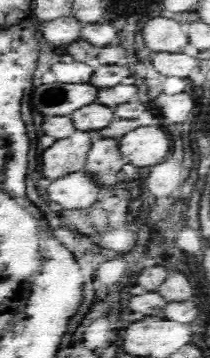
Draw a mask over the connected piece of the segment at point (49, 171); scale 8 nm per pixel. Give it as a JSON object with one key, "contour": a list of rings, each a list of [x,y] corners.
{"contour":[[[75,131],[71,137],[57,141],[43,153],[43,173],[47,179],[55,181],[65,175],[85,171],[87,155],[91,151],[89,133]]]}

